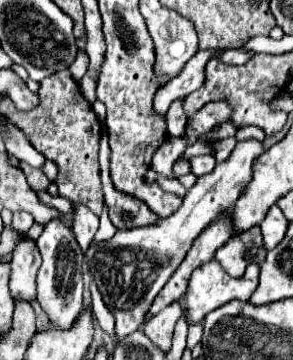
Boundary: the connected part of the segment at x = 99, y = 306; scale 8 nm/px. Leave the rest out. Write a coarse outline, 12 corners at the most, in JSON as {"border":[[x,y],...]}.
{"border":[[94,282],[90,286],[93,313],[106,333],[114,334],[115,318]]}

